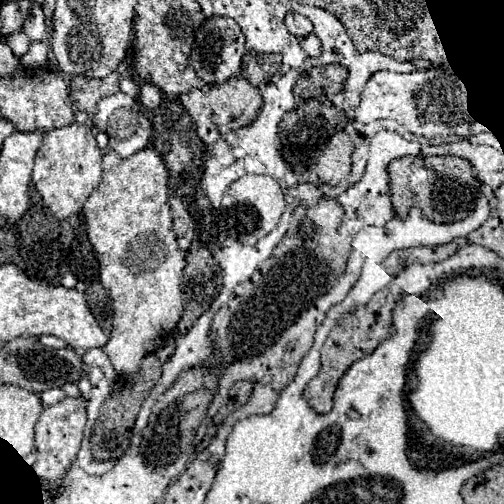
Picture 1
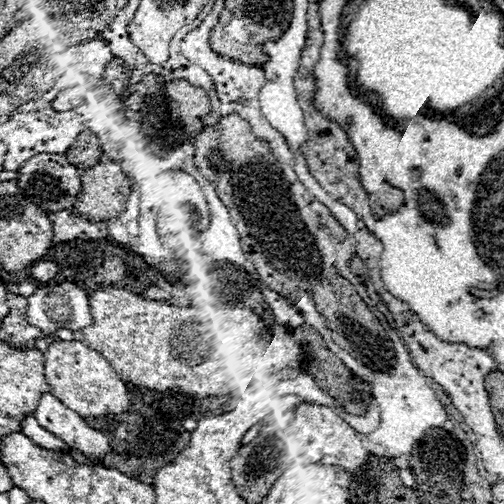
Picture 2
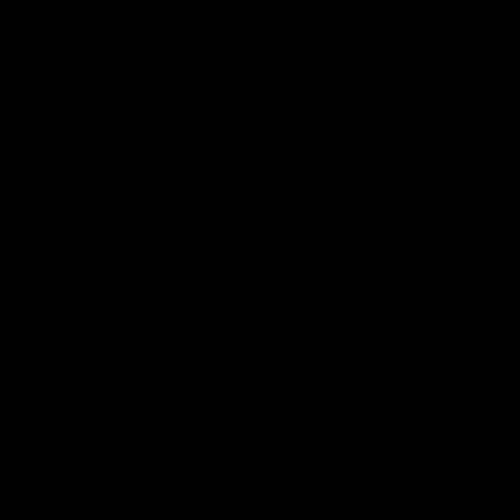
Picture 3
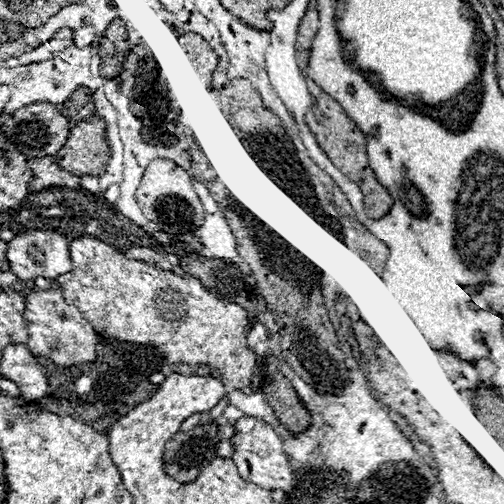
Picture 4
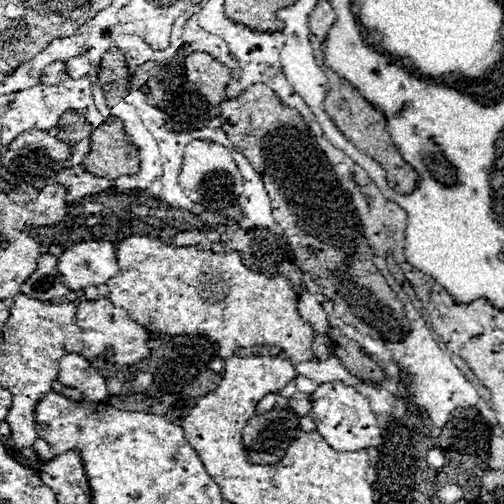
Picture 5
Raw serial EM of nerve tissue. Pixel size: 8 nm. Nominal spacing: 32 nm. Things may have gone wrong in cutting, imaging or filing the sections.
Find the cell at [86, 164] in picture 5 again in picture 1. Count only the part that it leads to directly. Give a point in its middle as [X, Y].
[231, 104]

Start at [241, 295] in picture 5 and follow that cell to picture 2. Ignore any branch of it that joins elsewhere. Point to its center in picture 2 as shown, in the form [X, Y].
[154, 347]

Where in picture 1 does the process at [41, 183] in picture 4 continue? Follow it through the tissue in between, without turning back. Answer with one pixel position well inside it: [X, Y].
[199, 102]

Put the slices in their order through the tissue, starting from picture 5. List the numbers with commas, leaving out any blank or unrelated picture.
5, 4, 2, 1

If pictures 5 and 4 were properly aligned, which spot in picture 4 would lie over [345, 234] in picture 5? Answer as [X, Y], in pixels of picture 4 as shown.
[306, 276]

